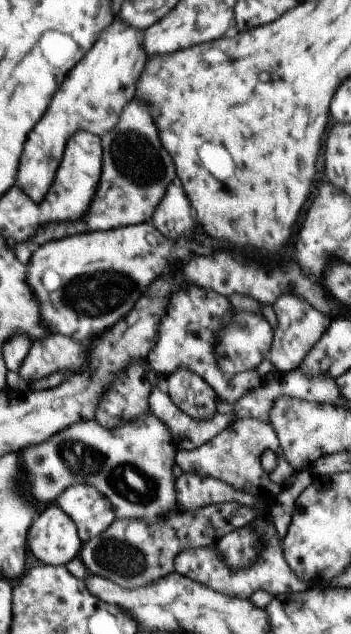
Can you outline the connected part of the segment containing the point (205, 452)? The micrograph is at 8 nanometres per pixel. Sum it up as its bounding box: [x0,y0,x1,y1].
[174,418,295,501]

